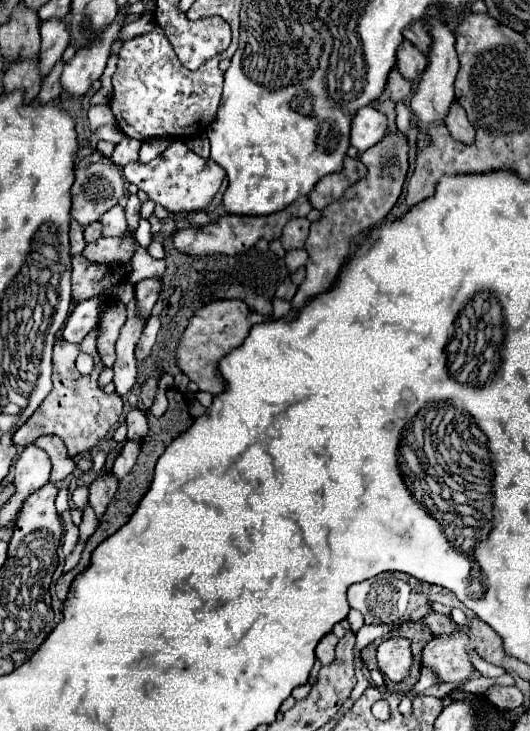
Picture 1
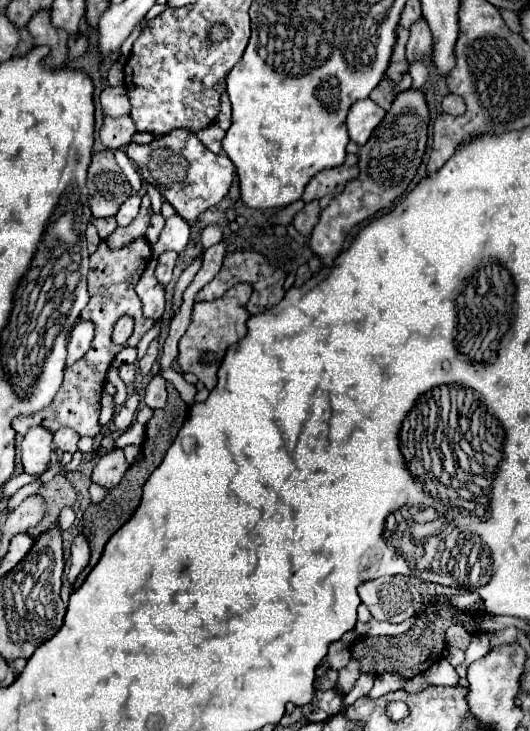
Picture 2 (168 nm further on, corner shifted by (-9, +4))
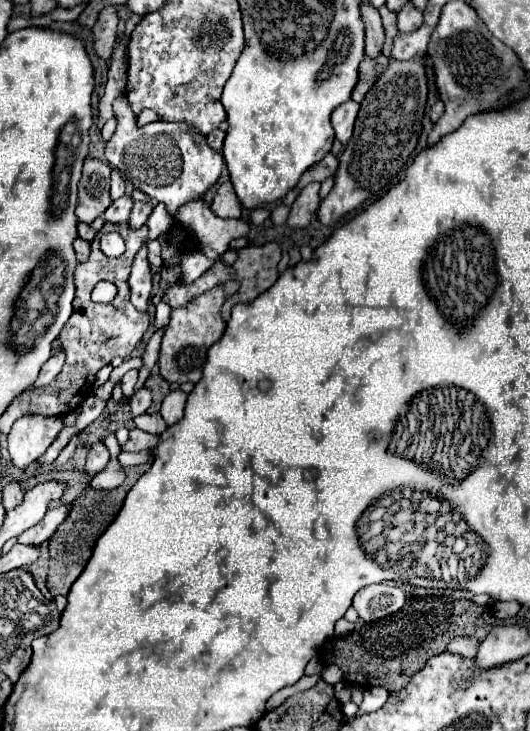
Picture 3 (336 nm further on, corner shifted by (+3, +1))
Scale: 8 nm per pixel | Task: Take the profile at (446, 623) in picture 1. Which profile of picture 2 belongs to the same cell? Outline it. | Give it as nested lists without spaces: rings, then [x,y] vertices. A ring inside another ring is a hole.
[[[460,624],[450,626],[448,632],[446,632],[446,644],[448,646],[466,650],[466,646],[470,644],[470,640],[472,640],[472,634],[468,634],[468,630],[464,626],[460,626]]]

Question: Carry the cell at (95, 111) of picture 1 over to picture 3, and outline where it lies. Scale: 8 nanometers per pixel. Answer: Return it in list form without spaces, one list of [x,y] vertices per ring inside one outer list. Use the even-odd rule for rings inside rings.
[[[126,97],[114,99],[114,115],[118,125],[104,151],[108,165],[112,165],[136,189],[144,191],[154,201],[164,203],[172,217],[184,201],[202,197],[218,181],[224,167],[224,157],[208,145],[206,135],[202,135],[194,125],[184,121],[156,121],[138,127],[138,119]],[[127,143],[130,143],[130,151],[121,151]]]

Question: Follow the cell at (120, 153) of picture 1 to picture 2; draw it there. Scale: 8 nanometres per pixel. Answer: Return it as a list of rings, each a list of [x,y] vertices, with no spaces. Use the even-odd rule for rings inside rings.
[[[122,146],[122,148],[116,148],[114,154],[116,154],[116,162],[118,162],[118,166],[122,168],[122,172],[132,186],[132,190],[138,192],[142,187],[142,179],[138,169],[128,160],[128,156],[126,156],[126,152],[124,152],[124,146]]]

